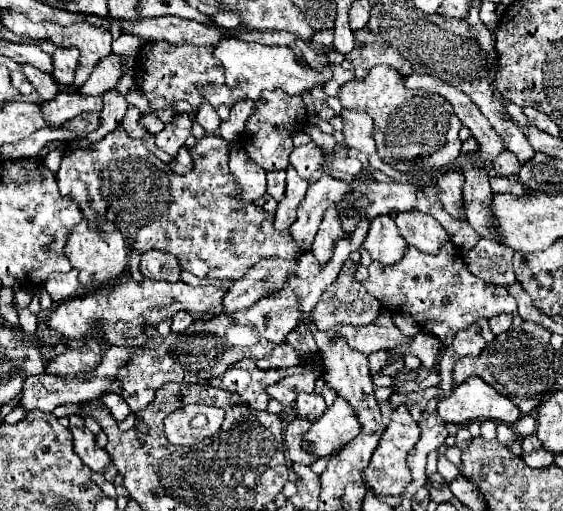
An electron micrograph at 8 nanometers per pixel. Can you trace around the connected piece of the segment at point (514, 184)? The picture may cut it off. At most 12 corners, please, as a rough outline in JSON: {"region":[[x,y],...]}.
{"region":[[492,177],[492,193],[528,193],[516,177]]}

